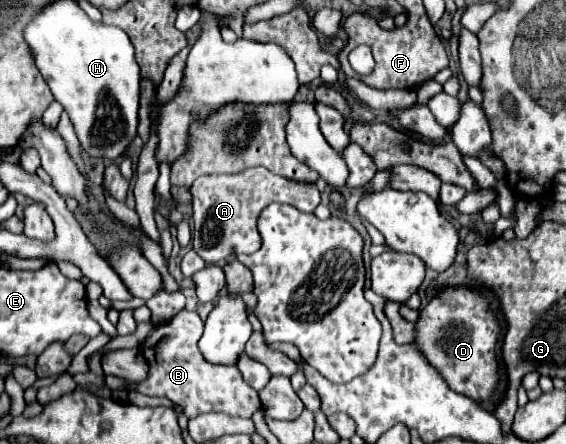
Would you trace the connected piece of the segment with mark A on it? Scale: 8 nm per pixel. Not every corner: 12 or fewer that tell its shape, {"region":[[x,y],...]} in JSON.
{"region":[[252,167],[190,187],[194,251],[210,263],[260,249],[270,203],[302,213],[316,185]]}

